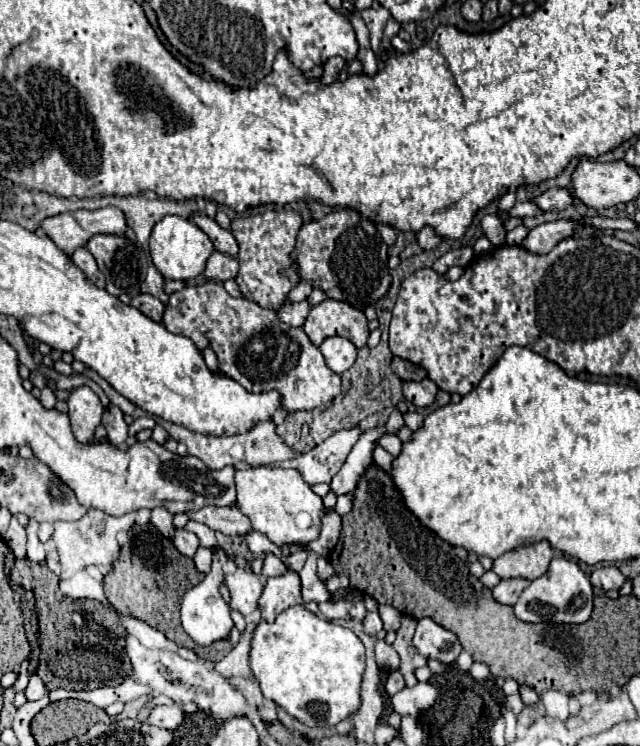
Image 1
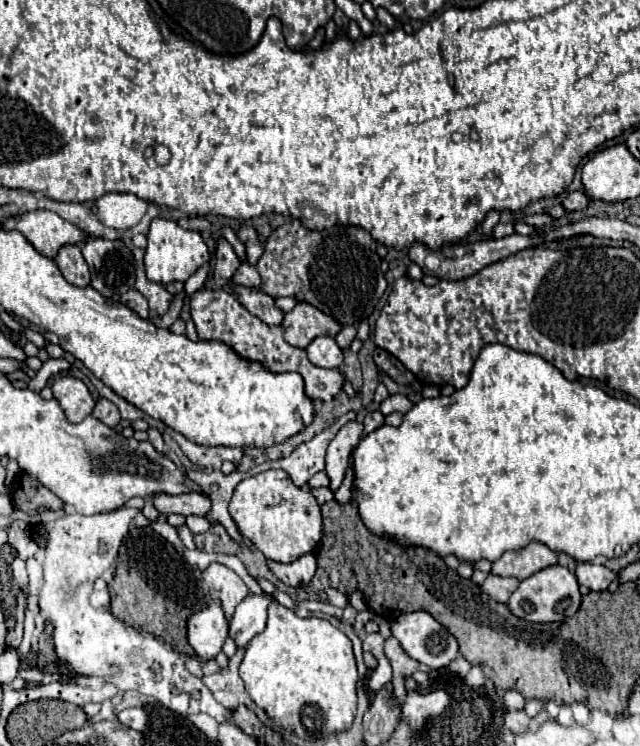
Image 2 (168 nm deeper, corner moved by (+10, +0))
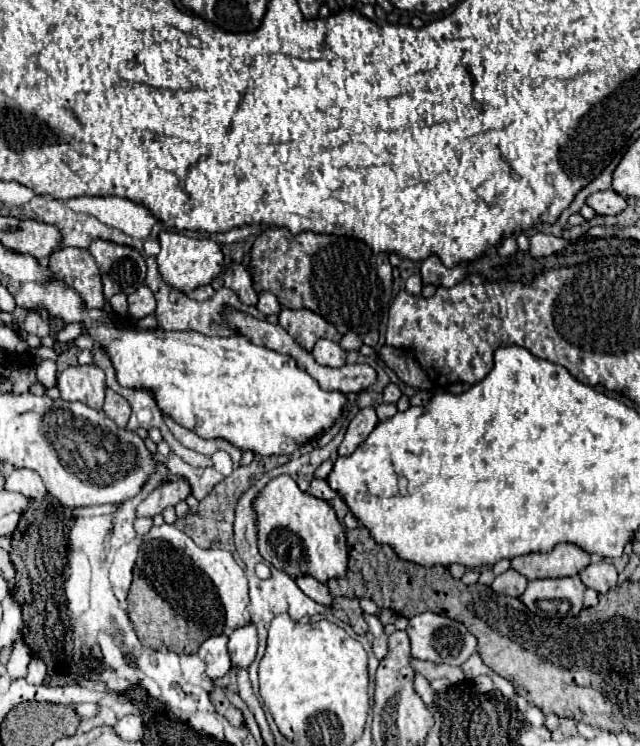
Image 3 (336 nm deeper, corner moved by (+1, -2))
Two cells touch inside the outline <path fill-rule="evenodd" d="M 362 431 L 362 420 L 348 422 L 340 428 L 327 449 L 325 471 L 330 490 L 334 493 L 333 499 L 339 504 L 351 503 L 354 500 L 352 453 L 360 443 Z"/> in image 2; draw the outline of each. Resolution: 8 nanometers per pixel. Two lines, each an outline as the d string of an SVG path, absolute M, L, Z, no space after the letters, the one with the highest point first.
M362 420L350 421L340 428L328 446L325 471L332 493L336 492L344 481L346 469L349 467L349 459L352 458L354 448L360 443L362 431Z
M349 459L349 467L346 469L344 475L344 481L342 485L334 493L333 499L336 499L339 504L351 503L354 500L354 494L352 493L354 483L354 471L353 471L353 459Z

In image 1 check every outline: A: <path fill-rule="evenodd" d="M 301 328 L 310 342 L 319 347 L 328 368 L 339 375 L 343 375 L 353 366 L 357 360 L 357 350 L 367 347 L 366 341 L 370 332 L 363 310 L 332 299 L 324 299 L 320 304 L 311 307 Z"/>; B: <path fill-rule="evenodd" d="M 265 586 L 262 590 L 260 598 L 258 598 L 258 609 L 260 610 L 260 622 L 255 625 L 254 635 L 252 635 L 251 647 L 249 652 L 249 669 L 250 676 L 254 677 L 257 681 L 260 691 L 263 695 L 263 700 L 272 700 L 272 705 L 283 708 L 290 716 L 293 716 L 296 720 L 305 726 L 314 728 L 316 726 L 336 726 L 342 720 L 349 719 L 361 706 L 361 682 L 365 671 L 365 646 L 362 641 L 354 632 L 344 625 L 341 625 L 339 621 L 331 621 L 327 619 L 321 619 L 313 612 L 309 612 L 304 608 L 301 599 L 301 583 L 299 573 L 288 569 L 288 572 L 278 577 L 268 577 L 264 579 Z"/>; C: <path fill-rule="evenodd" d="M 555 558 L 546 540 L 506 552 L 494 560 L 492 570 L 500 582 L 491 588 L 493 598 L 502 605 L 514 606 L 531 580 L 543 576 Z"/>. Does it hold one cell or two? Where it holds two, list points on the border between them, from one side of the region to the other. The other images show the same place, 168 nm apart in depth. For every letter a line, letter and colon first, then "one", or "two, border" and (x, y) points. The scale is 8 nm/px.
A: two, border (318, 346), (331, 335), (341, 335), (357, 349)
B: two, border (301, 604), (295, 604), (284, 609), (270, 622), (261, 621)
C: two, border (501, 579), (524, 577), (529, 581)

